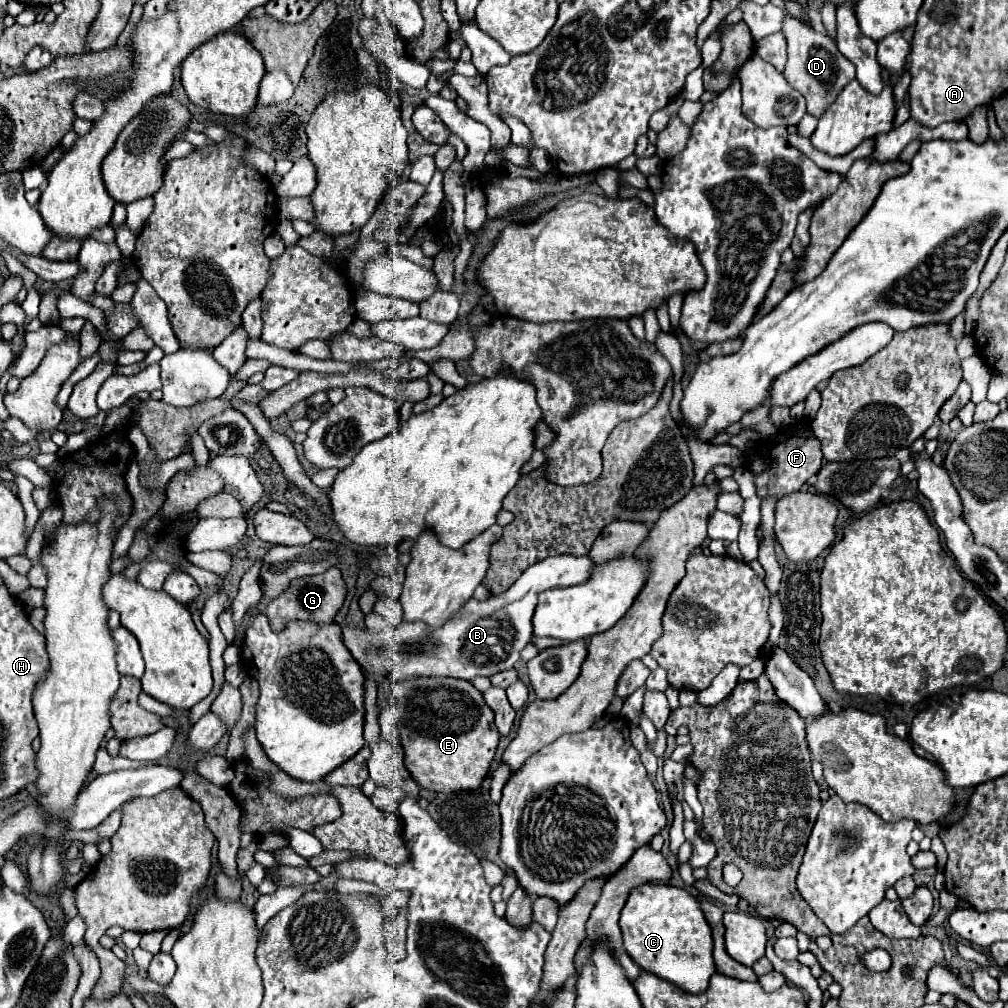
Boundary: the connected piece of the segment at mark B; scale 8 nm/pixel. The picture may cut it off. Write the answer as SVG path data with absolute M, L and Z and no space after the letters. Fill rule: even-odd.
M586 555L548 557L532 565L516 585L506 589L502 595L492 595L488 601L470 599L452 621L432 633L428 633L420 623L400 623L398 627L380 633L370 633L368 629L356 629L344 623L344 643L364 671L384 673L390 681L406 681L412 677L490 677L492 673L512 669L520 659L520 651L532 637L532 613L538 593L588 581L592 565L594 563L588 561Z

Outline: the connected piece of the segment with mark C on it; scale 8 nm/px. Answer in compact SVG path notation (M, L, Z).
M648 883L632 889L622 915L620 929L624 951L646 973L666 979L688 993L702 993L716 973L712 959L712 933L704 921L698 901L684 889Z

